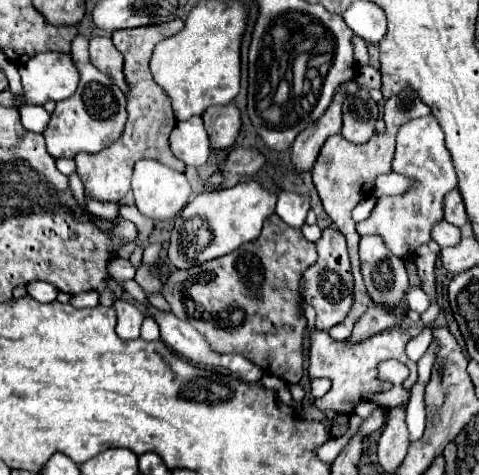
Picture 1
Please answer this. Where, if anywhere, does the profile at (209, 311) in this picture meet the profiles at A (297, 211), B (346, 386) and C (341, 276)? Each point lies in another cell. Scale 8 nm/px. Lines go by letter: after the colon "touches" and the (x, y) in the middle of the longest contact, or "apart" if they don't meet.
A: touches (285, 222)
B: touches (305, 318)
C: touches (304, 271)

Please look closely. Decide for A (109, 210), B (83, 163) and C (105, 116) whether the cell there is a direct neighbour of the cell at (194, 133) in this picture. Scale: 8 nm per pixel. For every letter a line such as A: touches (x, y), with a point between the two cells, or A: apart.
A: apart
B: touches (172, 151)
C: apart

